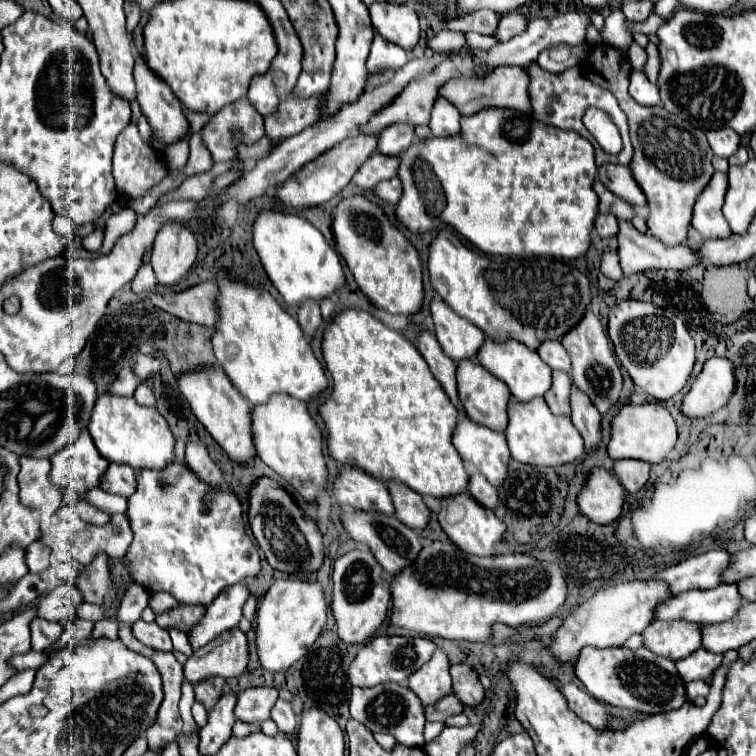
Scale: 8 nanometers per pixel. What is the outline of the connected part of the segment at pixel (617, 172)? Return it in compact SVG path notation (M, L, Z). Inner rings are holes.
M605 165L599 171L599 179L603 181L603 185L609 191L627 199L631 205L635 205L635 207L645 207L647 205L645 193L641 191L641 187L637 187L637 181L633 181L633 175L631 175L629 167Z

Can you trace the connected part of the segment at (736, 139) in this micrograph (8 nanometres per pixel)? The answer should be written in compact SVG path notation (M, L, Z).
M723 127L723 129L713 129L713 131L707 131L707 141L713 149L713 153L717 157L731 157L739 145L741 145L741 137L729 129L729 127Z

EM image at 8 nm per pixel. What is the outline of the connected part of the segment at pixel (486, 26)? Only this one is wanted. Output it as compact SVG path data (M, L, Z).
M475 11L475 15L465 15L459 19L451 19L446 29L455 31L475 31L481 35L493 35L497 31L499 17L493 11Z

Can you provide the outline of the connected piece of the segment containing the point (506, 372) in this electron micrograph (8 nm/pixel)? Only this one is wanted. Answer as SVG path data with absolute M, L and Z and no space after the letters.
M485 337L481 351L477 351L477 361L489 373L501 379L517 401L531 401L533 397L541 397L551 387L551 369L547 367L547 363L543 363L537 351L529 351L529 347L525 347L523 343L517 343L515 339L505 339L505 343L497 343L495 339Z

